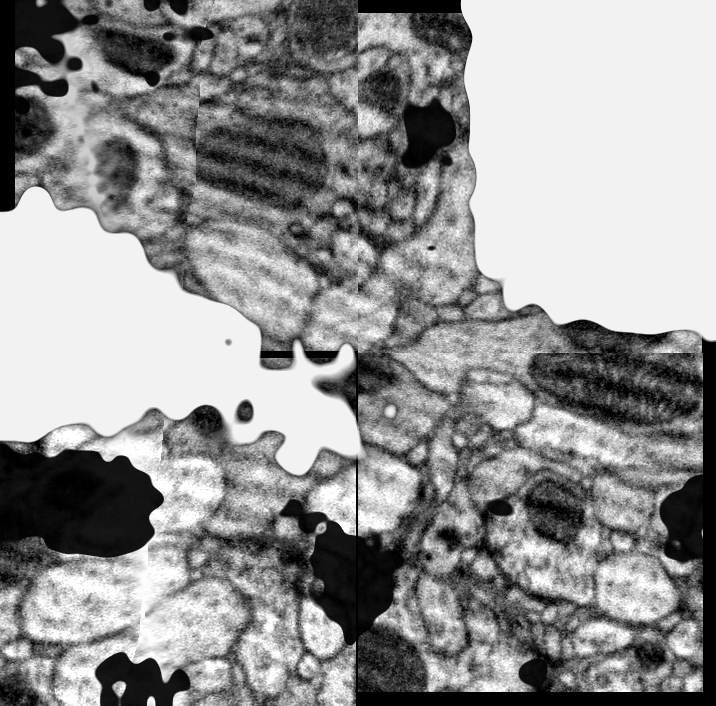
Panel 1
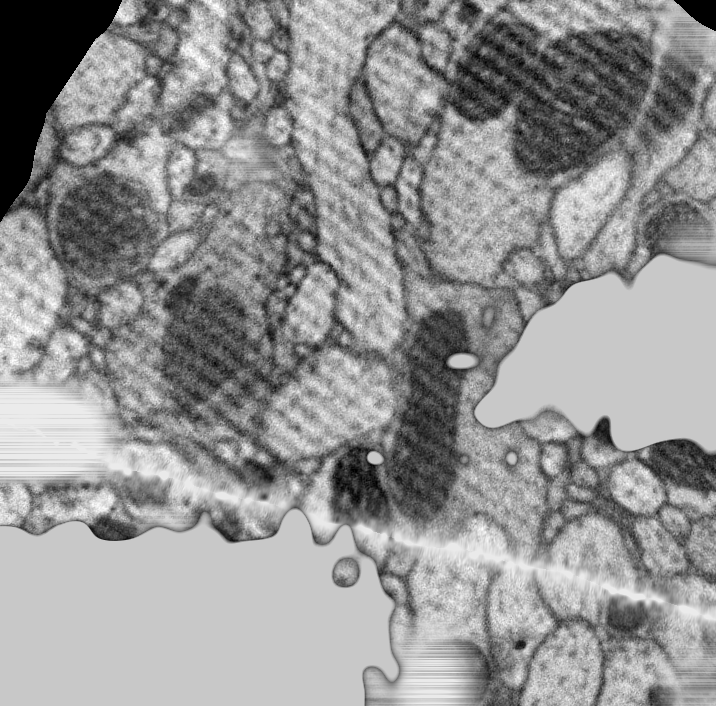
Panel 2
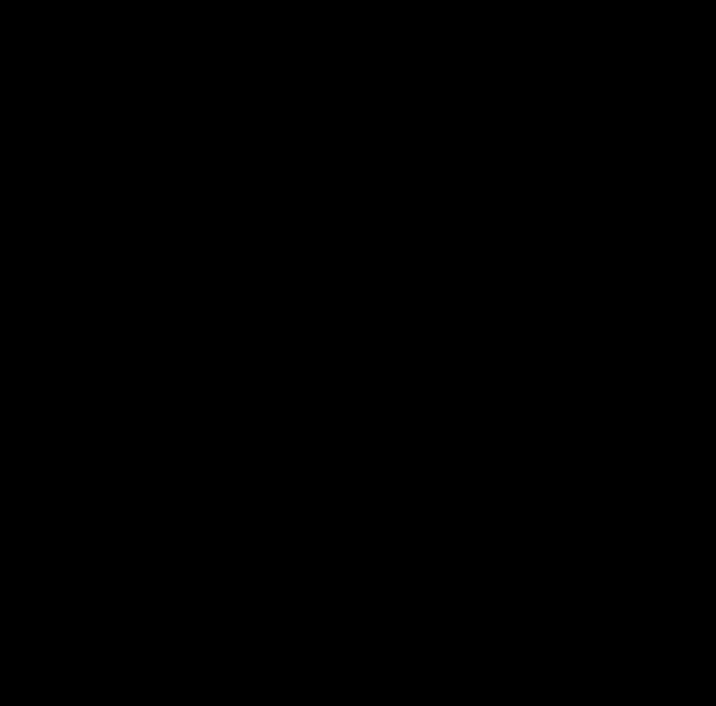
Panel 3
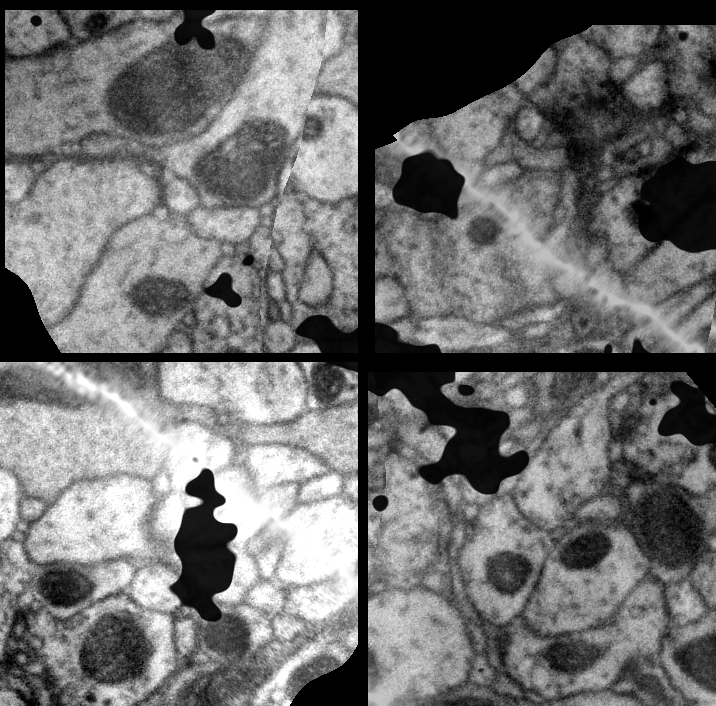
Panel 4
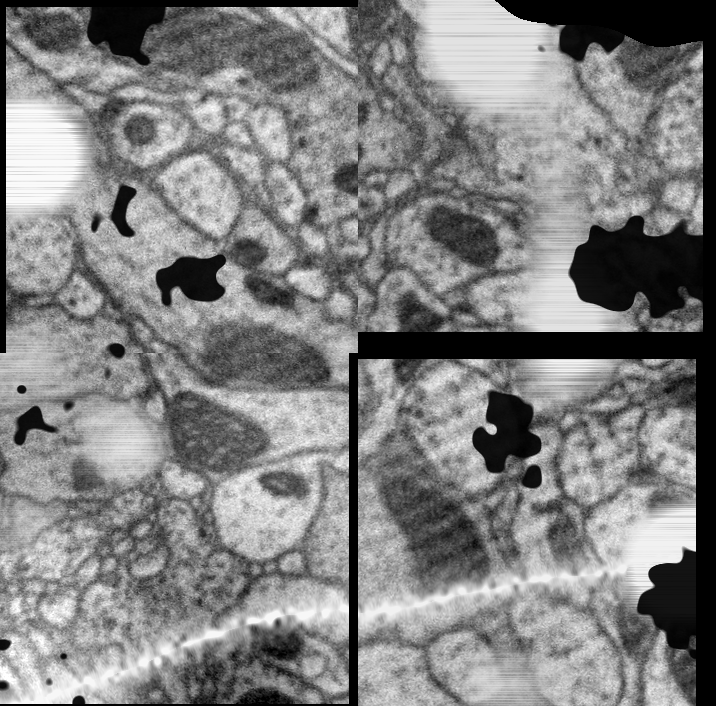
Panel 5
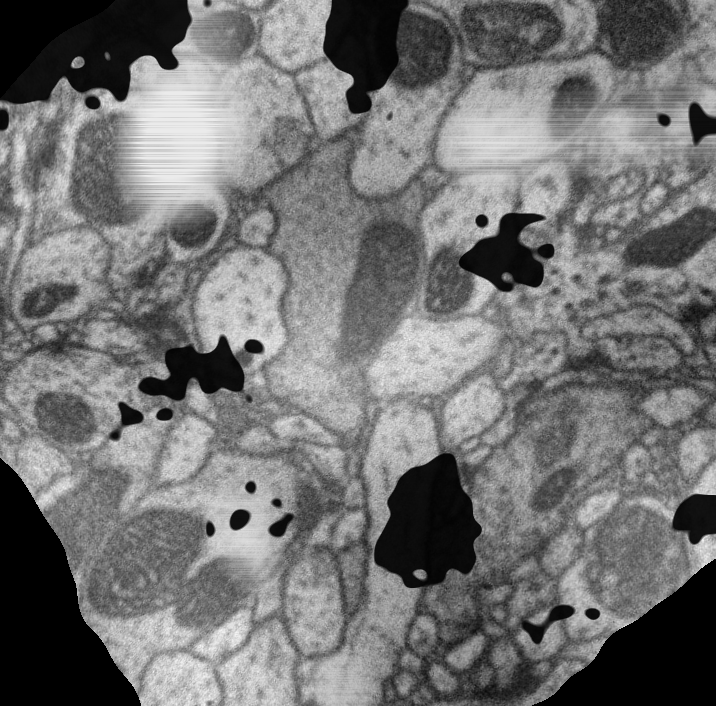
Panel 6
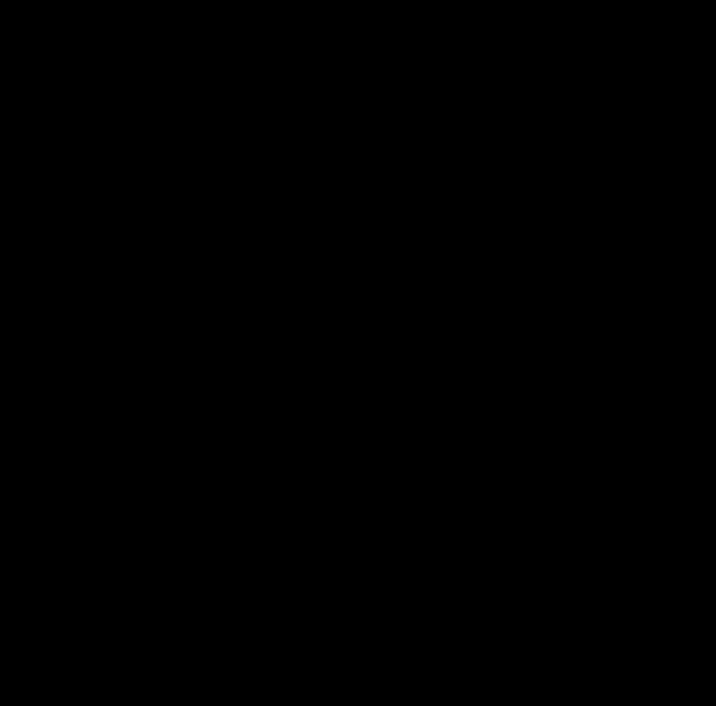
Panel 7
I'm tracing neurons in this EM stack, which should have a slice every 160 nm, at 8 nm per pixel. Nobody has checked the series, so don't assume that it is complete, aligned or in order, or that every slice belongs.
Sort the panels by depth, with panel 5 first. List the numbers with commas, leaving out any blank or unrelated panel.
5, 4, 6, 2, 1

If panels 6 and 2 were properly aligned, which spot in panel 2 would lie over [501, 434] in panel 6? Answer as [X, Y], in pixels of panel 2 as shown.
[272, 301]

